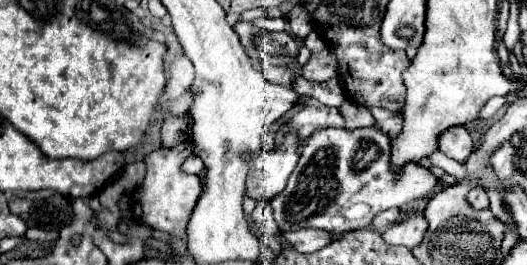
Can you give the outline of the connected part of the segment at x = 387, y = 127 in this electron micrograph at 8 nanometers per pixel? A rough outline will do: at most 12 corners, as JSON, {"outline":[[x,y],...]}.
{"outline":[[369,107],[383,133],[395,138],[402,116],[379,107]]}

